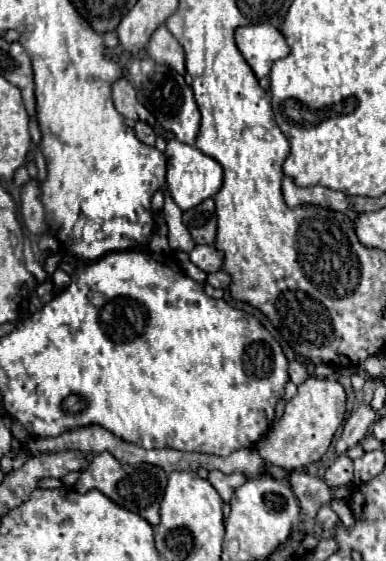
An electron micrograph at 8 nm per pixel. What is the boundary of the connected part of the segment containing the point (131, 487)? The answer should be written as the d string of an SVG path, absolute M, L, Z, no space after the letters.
M102 452L90 460L86 470L82 470L78 482L74 484L74 490L80 494L84 494L88 490L100 490L104 496L108 496L120 508L130 510L130 512L142 516L148 524L156 526L160 522L160 502L164 496L166 482L168 482L168 476L158 466L152 466L152 464L128 466L128 464L120 464L112 454Z

